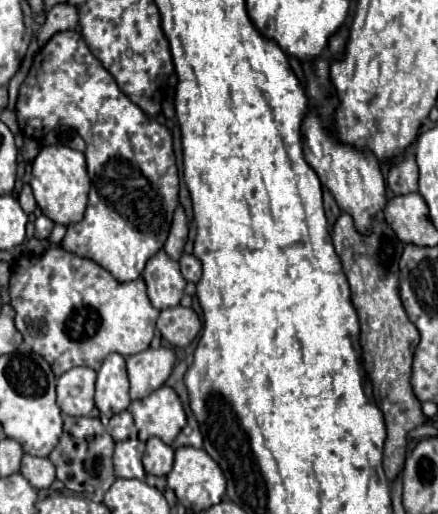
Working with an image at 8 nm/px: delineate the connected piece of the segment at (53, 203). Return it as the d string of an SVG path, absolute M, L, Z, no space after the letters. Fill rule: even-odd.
M66 145L42 147L32 163L30 185L32 185L38 207L54 223L70 225L70 223L78 223L84 217L86 203L88 203L88 191L90 191L90 179L86 173L84 153L70 149Z

